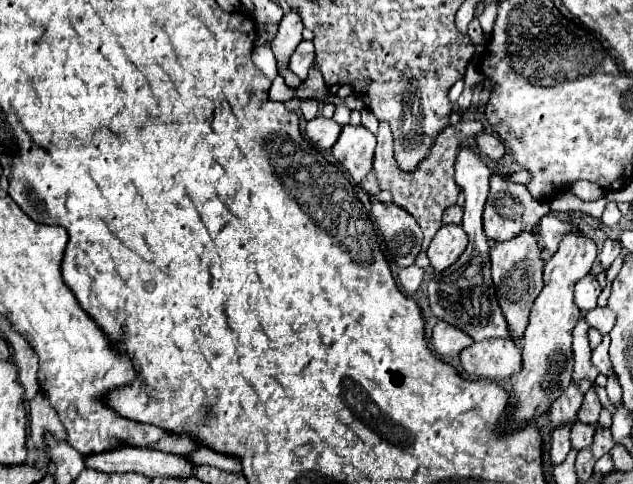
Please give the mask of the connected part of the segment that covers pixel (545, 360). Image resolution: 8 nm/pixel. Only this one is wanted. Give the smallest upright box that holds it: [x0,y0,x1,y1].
[508,234,596,426]

